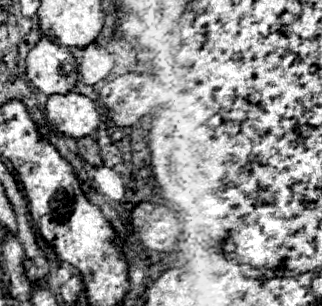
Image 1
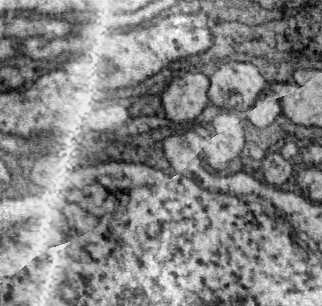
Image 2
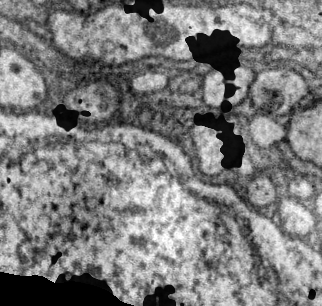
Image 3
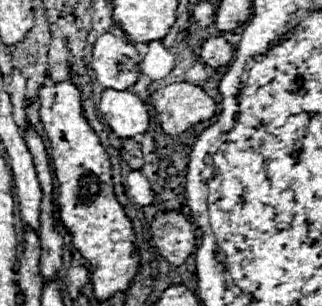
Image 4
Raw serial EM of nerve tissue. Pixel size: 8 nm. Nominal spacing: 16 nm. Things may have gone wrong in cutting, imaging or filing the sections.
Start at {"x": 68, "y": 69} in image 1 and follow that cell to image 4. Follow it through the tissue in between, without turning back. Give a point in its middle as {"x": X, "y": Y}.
{"x": 117, "y": 64}

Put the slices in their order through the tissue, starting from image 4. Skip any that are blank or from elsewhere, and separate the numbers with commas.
4, 3, 2, 1

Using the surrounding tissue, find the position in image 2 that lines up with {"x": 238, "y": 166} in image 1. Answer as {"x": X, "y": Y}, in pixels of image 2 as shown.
{"x": 114, "y": 228}

